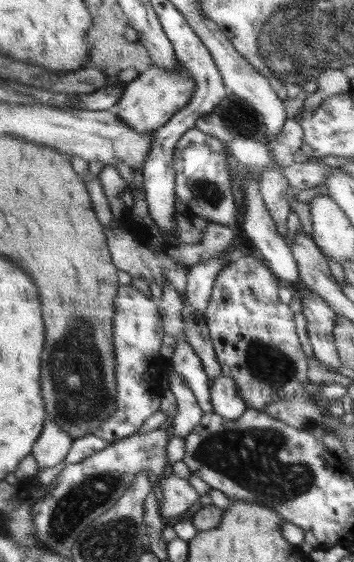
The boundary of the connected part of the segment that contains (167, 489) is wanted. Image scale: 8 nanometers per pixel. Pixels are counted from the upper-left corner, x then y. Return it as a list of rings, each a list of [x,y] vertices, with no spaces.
[[[173,473],[168,478],[161,479],[157,489],[160,496],[160,513],[166,522],[188,511],[190,506],[200,499],[200,494],[187,479]]]

